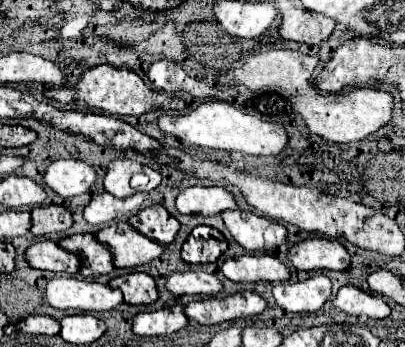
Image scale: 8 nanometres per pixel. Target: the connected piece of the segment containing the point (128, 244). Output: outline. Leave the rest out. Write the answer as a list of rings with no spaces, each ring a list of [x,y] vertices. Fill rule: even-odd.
[[[114,223],[110,227],[102,227],[94,233],[94,237],[108,245],[112,251],[114,267],[138,267],[152,259],[156,259],[164,247],[160,243],[152,243],[148,237],[134,231],[130,223]]]

